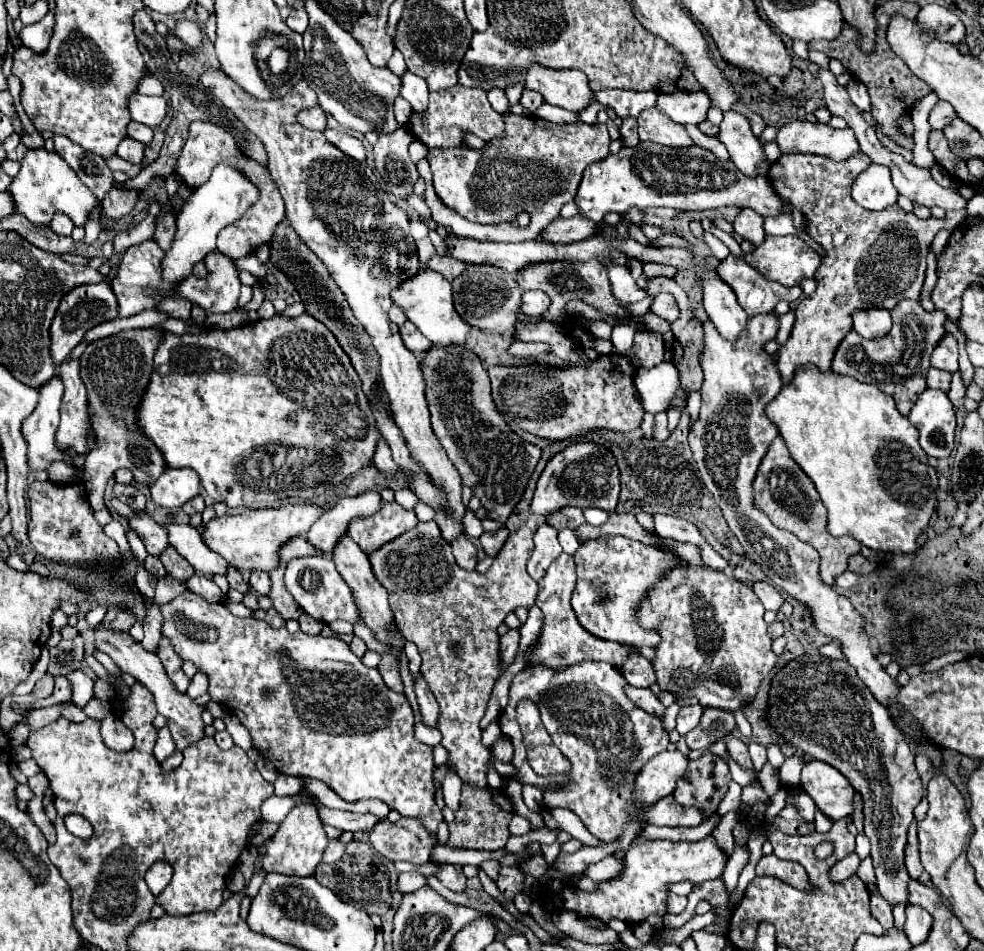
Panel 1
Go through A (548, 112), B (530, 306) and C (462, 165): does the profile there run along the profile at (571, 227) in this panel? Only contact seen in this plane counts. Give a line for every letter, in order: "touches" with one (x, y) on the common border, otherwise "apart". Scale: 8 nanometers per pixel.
A: apart
B: apart
C: touches (548, 225)

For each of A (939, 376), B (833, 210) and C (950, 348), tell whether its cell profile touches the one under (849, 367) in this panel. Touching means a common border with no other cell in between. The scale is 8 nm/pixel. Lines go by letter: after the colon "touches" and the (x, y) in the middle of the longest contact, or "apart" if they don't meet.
A: touches (925, 377)
B: touches (835, 352)
C: touches (934, 349)

